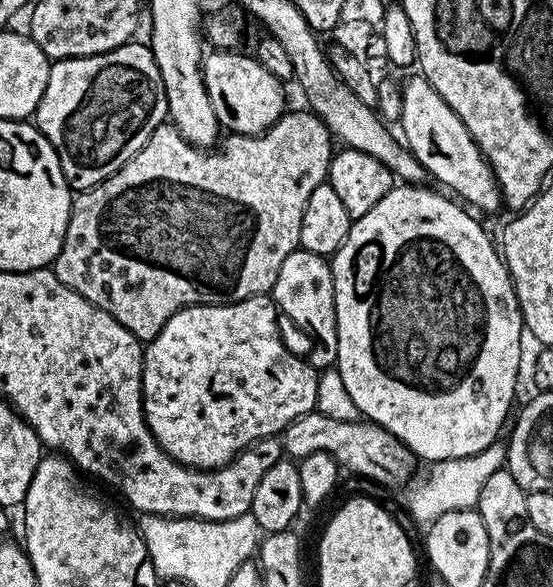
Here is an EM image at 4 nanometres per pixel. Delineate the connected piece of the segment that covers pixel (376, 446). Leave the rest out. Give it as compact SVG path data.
M319 412L303 414L295 418L282 432L282 441L285 455L289 459L299 460L314 456L314 452L326 452L334 456L336 463L347 473L349 470L352 474L373 478L384 486L407 487L413 481L412 473L418 465L412 451L407 450L394 435L386 432L386 428L367 420L347 422L334 420L334 416Z

